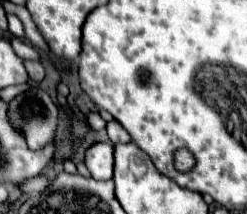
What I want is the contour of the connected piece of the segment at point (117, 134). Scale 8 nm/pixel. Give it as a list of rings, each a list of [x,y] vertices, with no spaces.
[[[110,121],[108,127],[106,127],[106,131],[108,131],[108,137],[110,137],[112,143],[128,143],[130,141],[128,131],[118,121]]]

